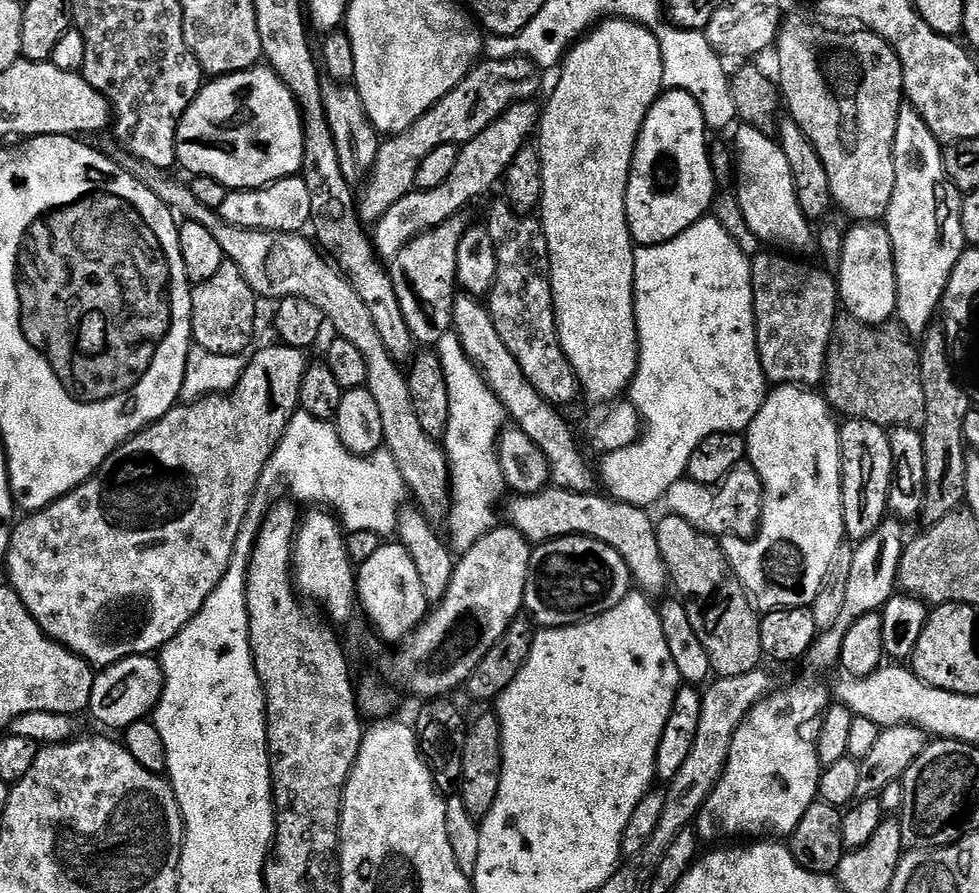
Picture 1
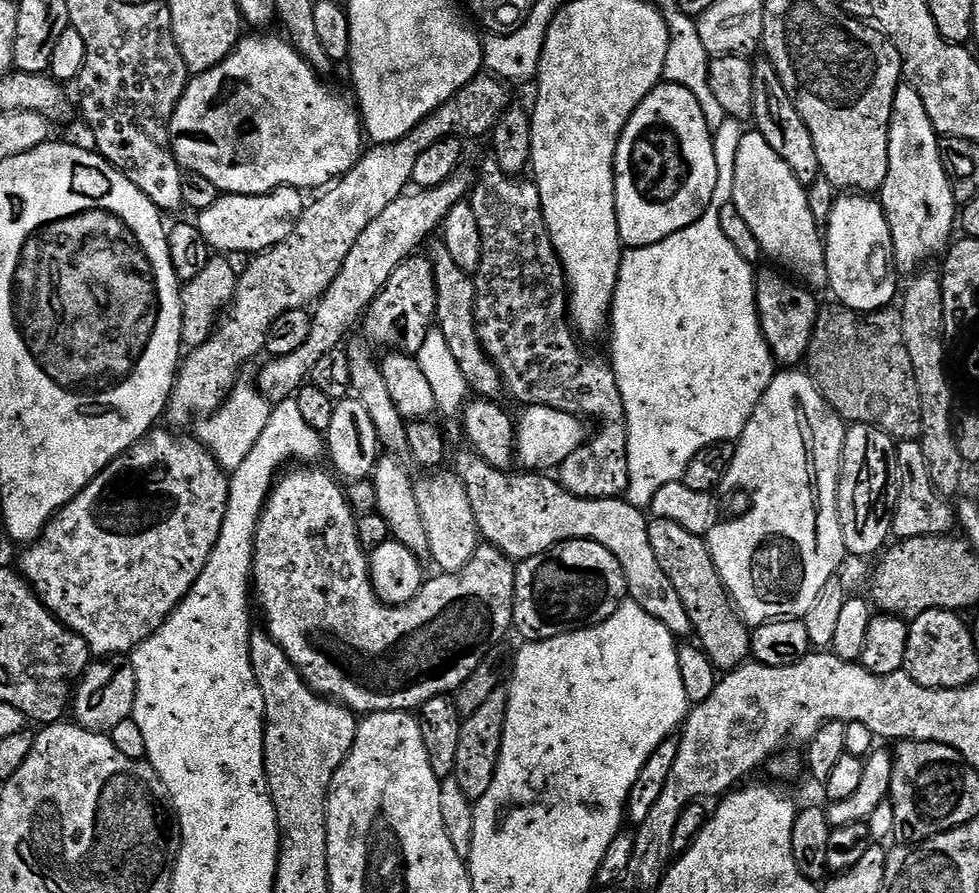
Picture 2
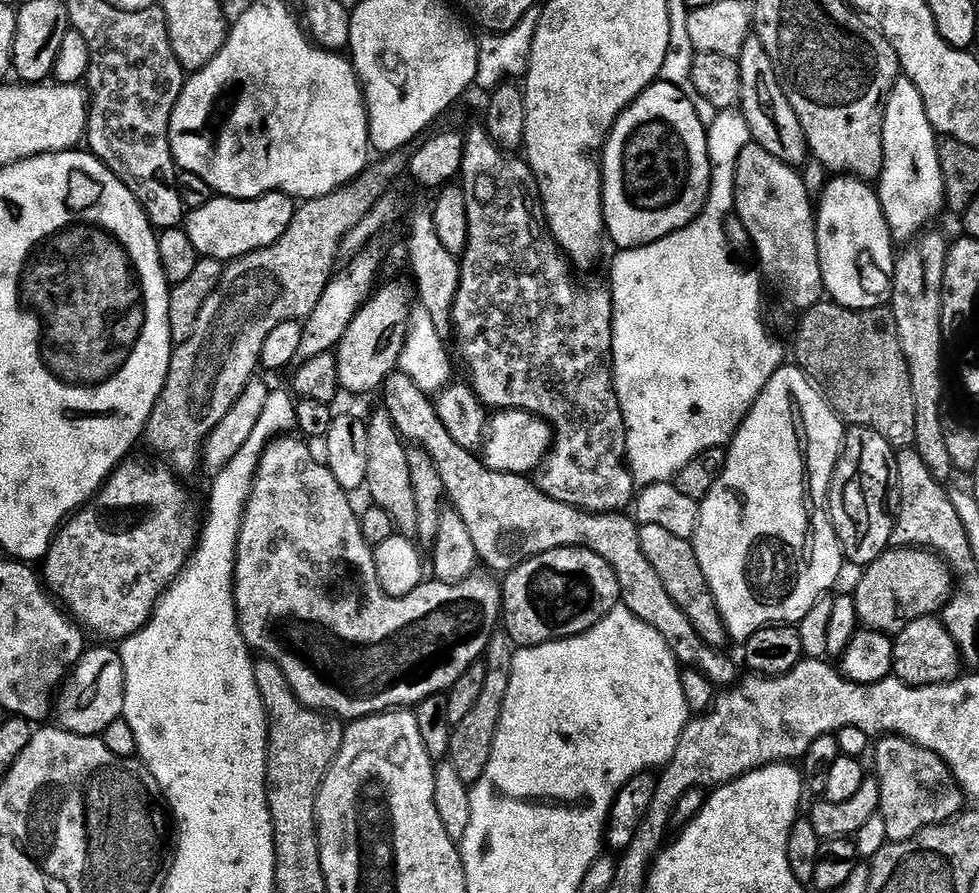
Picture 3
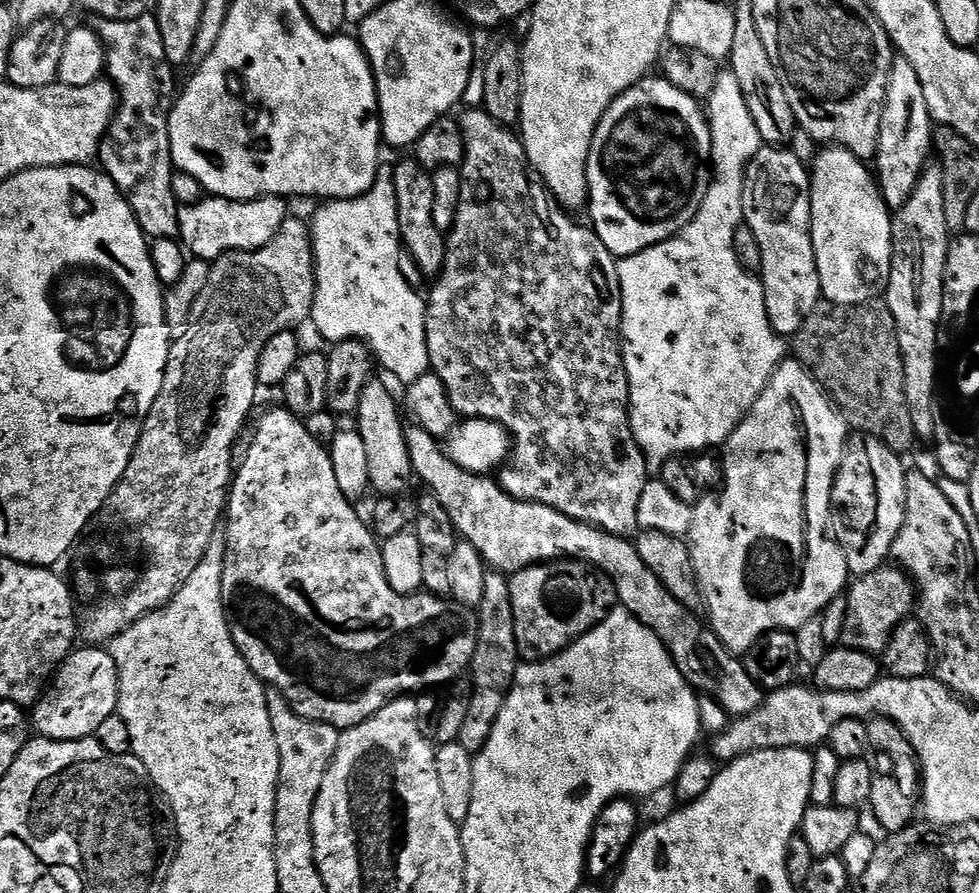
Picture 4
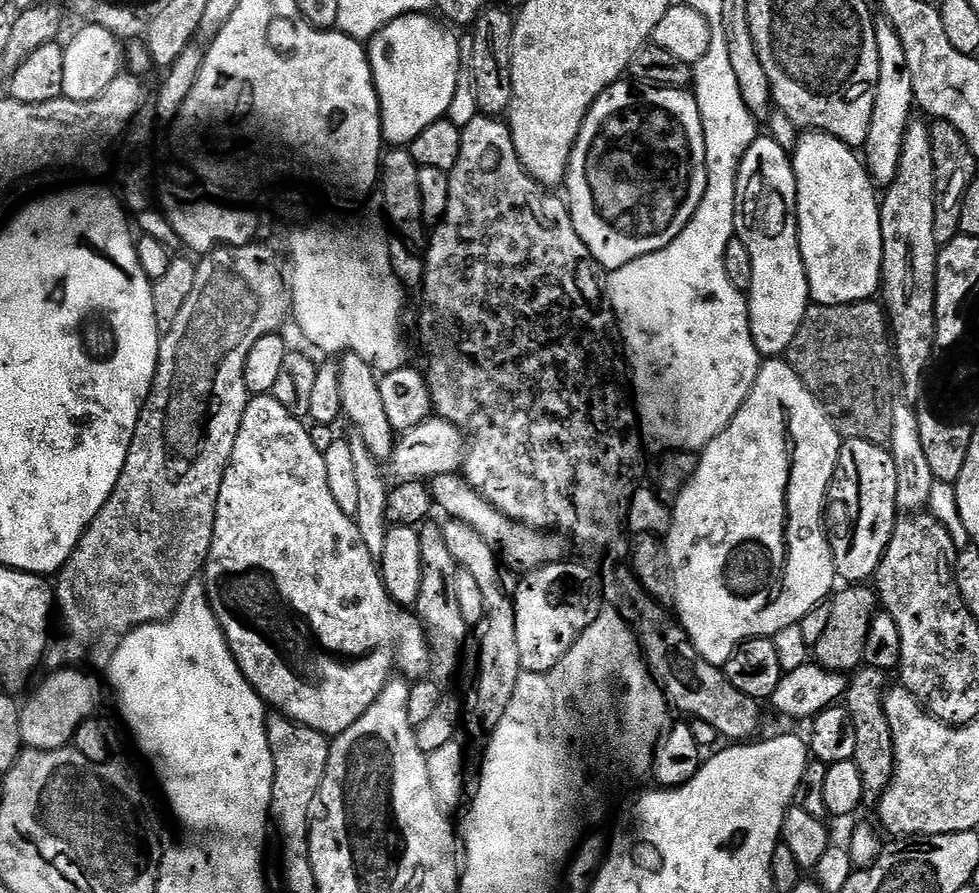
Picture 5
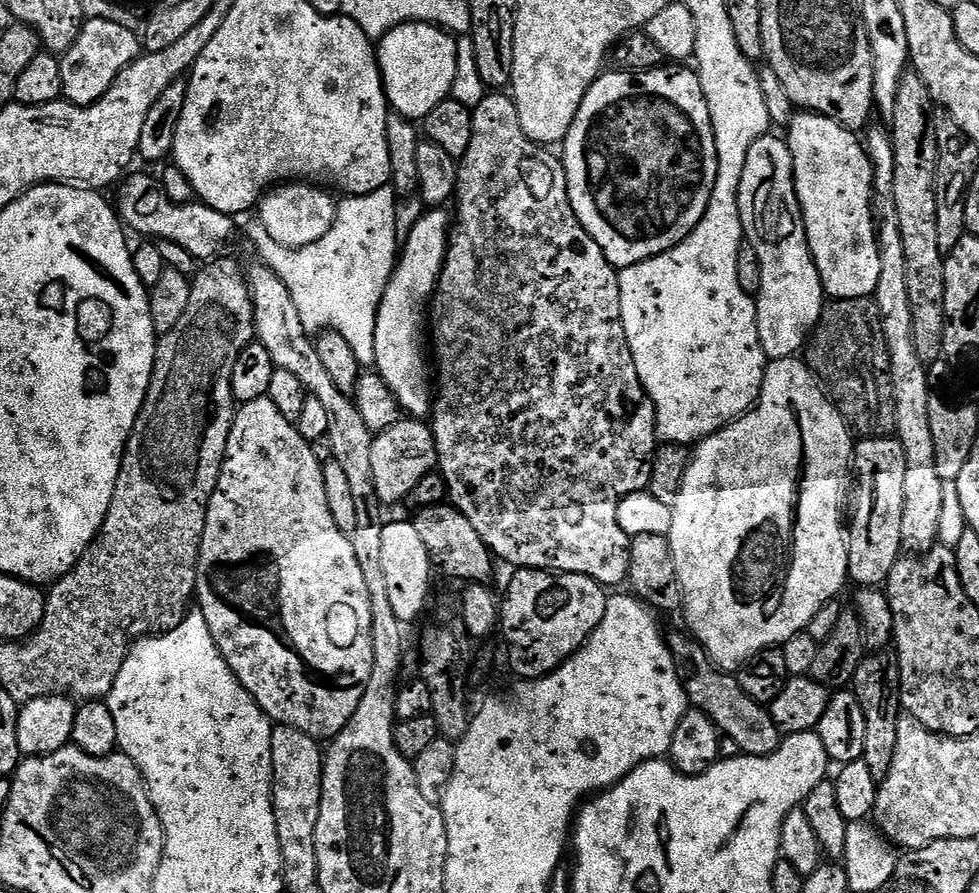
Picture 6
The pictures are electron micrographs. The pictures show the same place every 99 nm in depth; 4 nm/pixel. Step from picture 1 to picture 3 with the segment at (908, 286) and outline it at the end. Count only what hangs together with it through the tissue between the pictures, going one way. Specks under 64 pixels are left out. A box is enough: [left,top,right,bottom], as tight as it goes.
[878,78,944,242]

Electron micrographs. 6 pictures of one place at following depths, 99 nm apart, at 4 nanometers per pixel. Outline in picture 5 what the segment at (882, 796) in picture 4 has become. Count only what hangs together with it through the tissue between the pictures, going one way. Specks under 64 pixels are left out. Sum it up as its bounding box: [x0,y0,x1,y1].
[844,667,896,794]

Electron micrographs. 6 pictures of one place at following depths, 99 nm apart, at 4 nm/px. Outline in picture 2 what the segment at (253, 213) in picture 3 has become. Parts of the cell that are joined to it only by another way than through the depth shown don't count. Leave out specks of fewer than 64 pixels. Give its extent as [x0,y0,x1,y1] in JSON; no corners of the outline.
[198,188,306,254]

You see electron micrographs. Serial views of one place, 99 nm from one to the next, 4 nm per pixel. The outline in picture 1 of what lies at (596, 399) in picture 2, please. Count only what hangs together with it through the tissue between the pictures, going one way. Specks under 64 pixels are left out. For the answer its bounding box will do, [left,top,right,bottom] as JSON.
[486,202,580,406]

